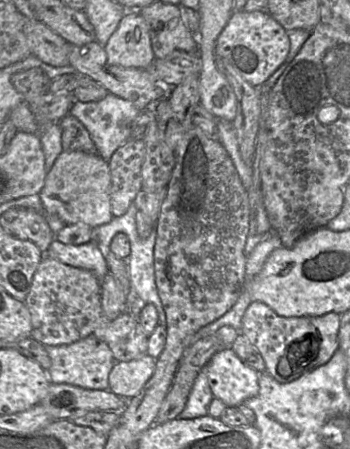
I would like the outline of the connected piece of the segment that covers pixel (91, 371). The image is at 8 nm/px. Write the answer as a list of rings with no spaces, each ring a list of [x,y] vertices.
[[[94,335],[68,345],[44,345],[51,359],[48,377],[53,384],[69,384],[90,390],[108,390],[109,374],[116,363],[109,346]]]

